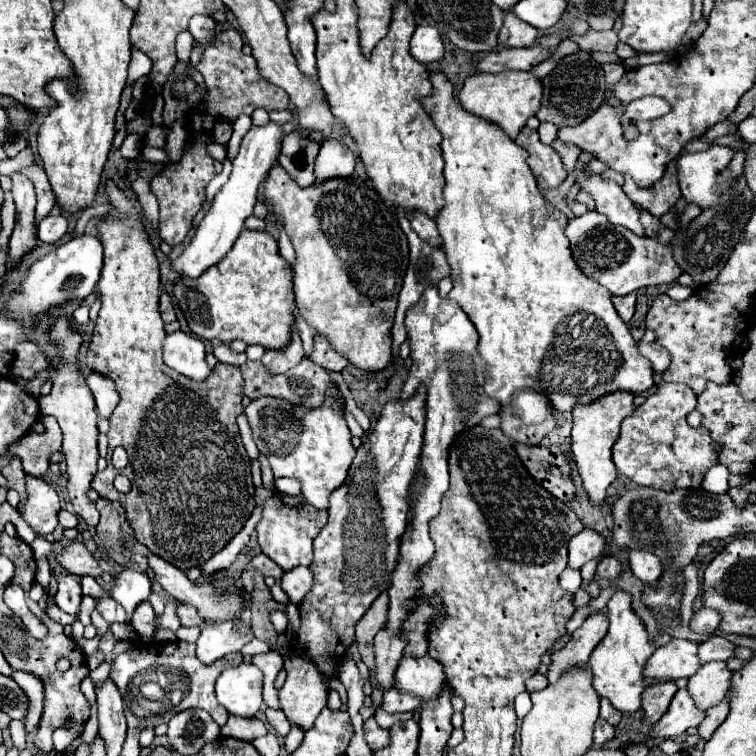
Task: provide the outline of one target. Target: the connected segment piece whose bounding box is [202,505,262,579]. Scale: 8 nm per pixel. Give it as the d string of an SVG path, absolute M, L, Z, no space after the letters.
M262 505L254 509L254 513L250 515L250 519L248 519L246 525L242 527L242 531L240 531L222 551L218 551L218 555L214 555L210 561L206 561L206 563L202 565L202 577L204 577L204 579L212 577L212 575L218 573L218 571L228 569L228 567L236 561L236 557L238 557L238 555L242 553L242 549L248 545L250 535L252 535L252 531L256 529L256 523L258 523L260 519L262 519Z

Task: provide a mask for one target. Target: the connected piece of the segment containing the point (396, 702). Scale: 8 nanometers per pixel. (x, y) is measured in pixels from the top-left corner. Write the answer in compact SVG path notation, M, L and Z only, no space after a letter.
M390 689L384 693L384 701L382 701L382 709L388 713L402 713L402 711L414 711L420 709L422 699L418 699L418 695L414 693L402 693L398 689Z

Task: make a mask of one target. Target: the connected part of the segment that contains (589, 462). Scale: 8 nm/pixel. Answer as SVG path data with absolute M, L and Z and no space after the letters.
M614 391L610 395L602 395L590 405L576 405L572 415L574 415L574 427L572 427L572 455L576 469L584 481L584 487L590 495L590 501L598 505L600 509L604 507L606 499L606 489L614 479L618 477L618 471L612 461L612 445L616 443L620 435L620 425L622 421L634 413L634 395L630 391Z

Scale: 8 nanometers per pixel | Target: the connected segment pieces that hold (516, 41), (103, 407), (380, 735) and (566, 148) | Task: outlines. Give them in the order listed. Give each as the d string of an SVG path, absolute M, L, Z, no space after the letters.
M512 11L504 13L504 25L500 29L500 45L506 47L530 47L538 39L538 31L526 21L518 19Z
M90 373L86 377L90 391L94 393L96 399L96 409L98 409L98 417L100 419L108 419L112 415L112 411L116 409L120 397L118 397L118 389L112 383L112 379L98 375L98 373Z
M372 715L370 719L364 721L364 739L372 751L380 751L390 743L390 731L382 729Z
M556 139L556 141L552 143L552 147L554 147L554 151L562 157L564 169L566 169L568 175L570 175L570 173L574 171L574 167L576 167L576 159L578 159L578 155L582 153L582 149L578 149L578 145L568 145L568 143L560 141L560 139Z

